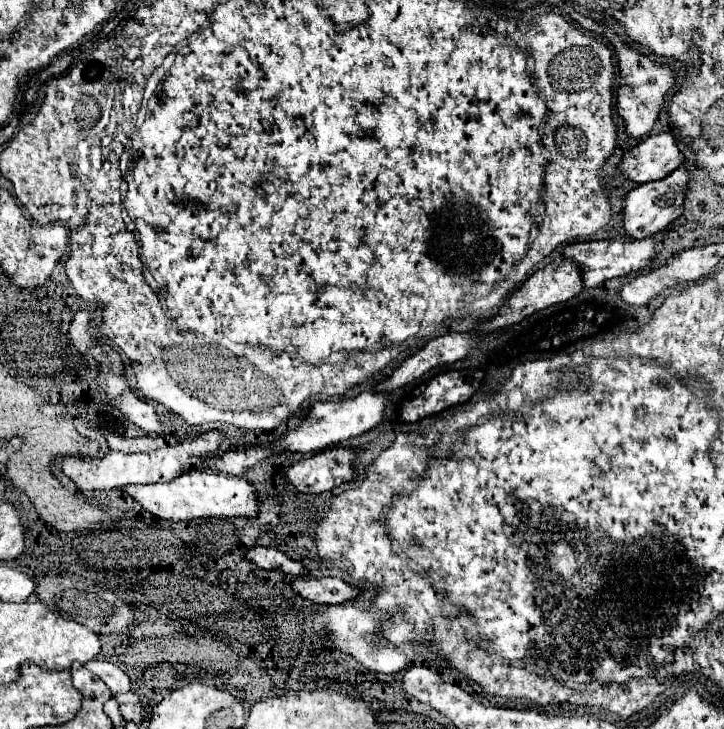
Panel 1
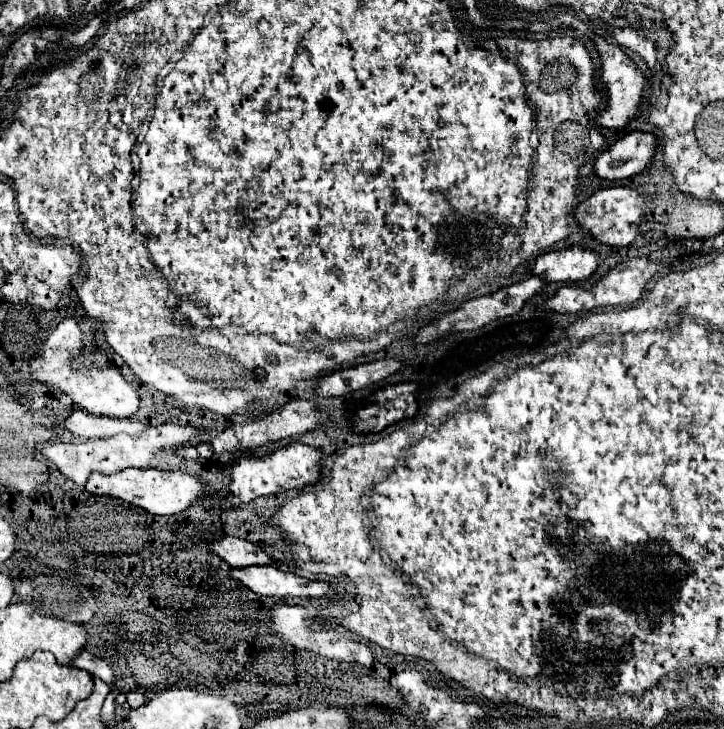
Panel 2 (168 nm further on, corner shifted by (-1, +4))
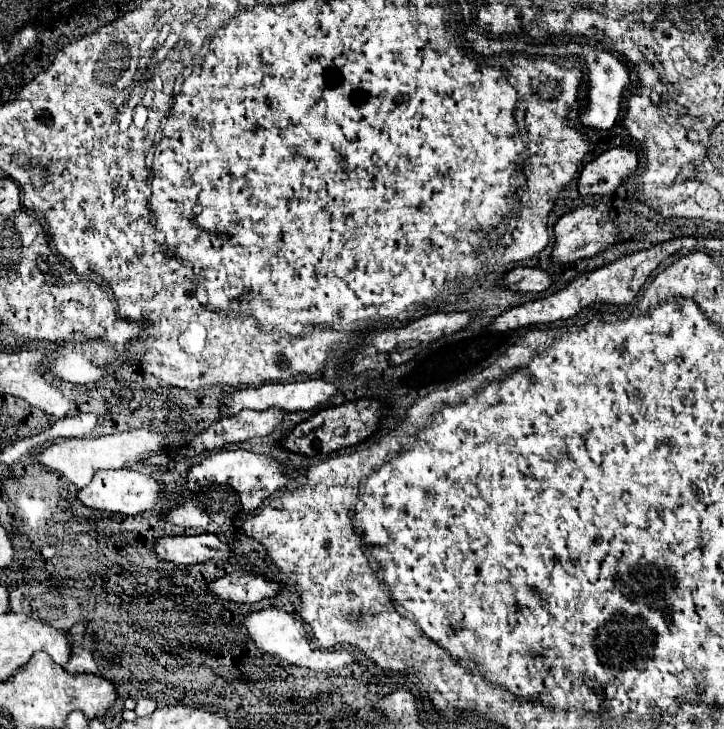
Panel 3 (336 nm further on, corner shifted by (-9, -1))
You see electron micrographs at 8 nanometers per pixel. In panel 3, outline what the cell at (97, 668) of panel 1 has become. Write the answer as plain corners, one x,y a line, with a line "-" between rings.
72,647
70,651
70,659
68,663
64,665
66,671
70,673
98,673
98,665
96,661
92,659
92,655
82,649
82,647

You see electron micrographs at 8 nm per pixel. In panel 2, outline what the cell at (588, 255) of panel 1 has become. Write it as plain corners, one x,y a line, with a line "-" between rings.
572,246
556,252
546,252
534,262
532,274
548,282
578,282
590,278
600,264
600,256
592,248

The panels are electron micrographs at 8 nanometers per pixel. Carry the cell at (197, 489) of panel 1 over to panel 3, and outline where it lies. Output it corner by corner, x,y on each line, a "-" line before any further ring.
118,469
118,471
96,471
92,483
84,489
78,489
76,497
90,509
110,511
120,515
136,515
154,509
160,493
158,493
158,483
152,477
132,469

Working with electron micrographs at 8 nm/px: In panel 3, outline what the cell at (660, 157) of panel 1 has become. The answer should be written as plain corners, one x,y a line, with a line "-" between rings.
610,149
590,161
578,179
580,195
608,195
636,171
638,157
628,149

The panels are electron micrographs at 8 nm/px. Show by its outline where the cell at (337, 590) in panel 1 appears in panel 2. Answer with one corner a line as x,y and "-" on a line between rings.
248,566
232,570
244,586
262,596
308,596
322,598
332,594
332,586
324,580
308,580
296,574
286,574
276,566

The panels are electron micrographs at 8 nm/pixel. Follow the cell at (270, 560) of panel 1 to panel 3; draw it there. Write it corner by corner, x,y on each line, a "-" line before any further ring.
168,535
154,543
154,553
174,565
204,563
208,559
230,559
230,549
216,535

